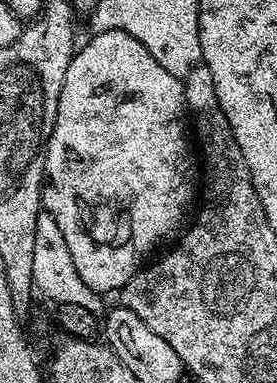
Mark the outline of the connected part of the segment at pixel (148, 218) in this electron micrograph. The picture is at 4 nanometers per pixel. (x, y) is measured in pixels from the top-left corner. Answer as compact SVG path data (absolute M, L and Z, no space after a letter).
M99 31L92 36L94 39L90 41L86 47L78 46L73 52L73 60L71 65L67 65L67 77L63 81L63 89L59 93L59 105L57 106L57 116L55 117L55 125L53 132L49 138L49 144L45 146L45 185L41 189L41 202L44 210L50 211L55 217L55 221L59 224L59 229L63 232L63 238L67 241L67 249L71 249L71 257L75 261L75 269L79 269L79 277L83 277L86 285L91 285L91 289L95 289L99 293L105 291L120 292L122 287L127 285L127 281L131 281L131 277L135 277L142 267L146 266L149 254L164 241L168 235L176 236L190 222L191 212L194 210L195 204L199 199L199 163L195 158L195 151L189 148L189 139L191 143L191 131L185 128L185 119L187 123L187 108L185 105L185 85L178 76L167 73L167 69L163 69L163 65L159 65L159 61L155 61L155 57L151 57L151 53L147 51L138 39L131 37L125 31Z

